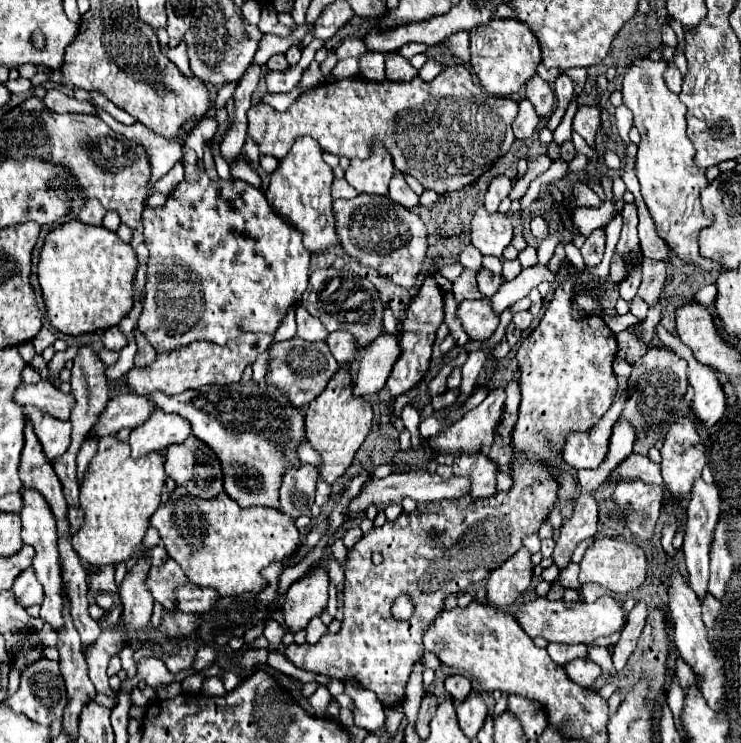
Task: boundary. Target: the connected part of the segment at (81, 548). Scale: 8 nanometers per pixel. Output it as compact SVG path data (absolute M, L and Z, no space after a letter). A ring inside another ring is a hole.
M114 435L104 437L80 485L80 503L86 519L84 527L72 537L72 547L78 557L94 567L128 561L136 553L136 547L144 541L150 517L160 505L164 485L164 455L150 453L148 457L134 459L130 457L128 443Z

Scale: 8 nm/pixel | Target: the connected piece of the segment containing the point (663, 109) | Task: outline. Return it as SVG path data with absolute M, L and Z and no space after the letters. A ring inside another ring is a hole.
M636 59L632 67L626 69L622 83L624 105L632 111L634 127L640 131L636 171L642 185L642 195L656 223L658 237L668 243L670 251L678 259L698 265L704 273L720 271L722 265L716 265L698 253L698 233L706 225L712 225L712 219L704 215L700 205L700 191L710 181L706 179L706 169L700 169L694 163L694 145L686 137L686 107L678 101L678 95L666 87L662 77L664 71L664 59L658 63L650 59Z

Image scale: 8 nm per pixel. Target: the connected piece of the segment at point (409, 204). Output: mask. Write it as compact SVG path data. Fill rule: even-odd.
M396 171L394 177L392 177L392 181L390 181L390 193L388 193L388 197L392 197L392 201L404 205L406 209L412 209L412 207L418 205L418 195L408 187L408 183L404 181L404 177L402 177L400 171Z

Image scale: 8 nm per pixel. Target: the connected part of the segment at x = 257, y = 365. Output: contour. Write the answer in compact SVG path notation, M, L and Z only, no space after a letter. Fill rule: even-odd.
M262 353L256 361L254 361L254 365L252 365L252 369L254 369L254 381L260 381L264 375L266 375L266 367L268 367L268 361L270 361L270 353Z

